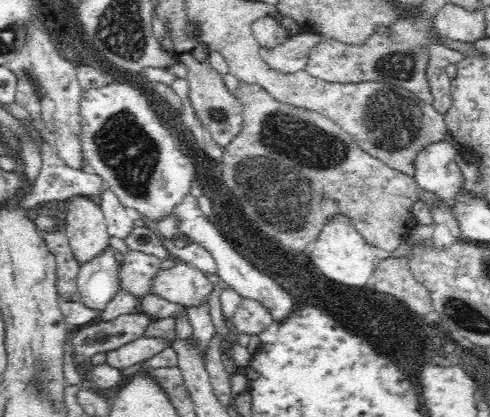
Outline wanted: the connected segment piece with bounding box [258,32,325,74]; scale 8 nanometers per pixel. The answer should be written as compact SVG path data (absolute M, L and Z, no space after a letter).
M308 32L292 35L286 42L274 48L259 48L258 53L270 69L292 74L304 71L309 59L309 50L324 38L323 35Z

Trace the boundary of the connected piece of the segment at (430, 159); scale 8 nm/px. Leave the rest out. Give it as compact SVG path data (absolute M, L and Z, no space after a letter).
M445 139L431 142L413 156L415 159L411 165L415 168L413 179L416 186L452 207L466 182L456 162L457 151Z

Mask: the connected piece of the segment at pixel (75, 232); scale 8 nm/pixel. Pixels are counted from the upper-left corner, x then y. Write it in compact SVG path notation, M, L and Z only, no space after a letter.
M86 197L70 199L63 231L74 258L85 263L109 249L107 225L100 207Z

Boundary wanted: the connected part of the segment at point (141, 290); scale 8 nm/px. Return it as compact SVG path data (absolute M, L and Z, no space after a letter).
M140 250L119 252L117 277L119 290L143 297L151 292L152 282L160 268L160 259Z

